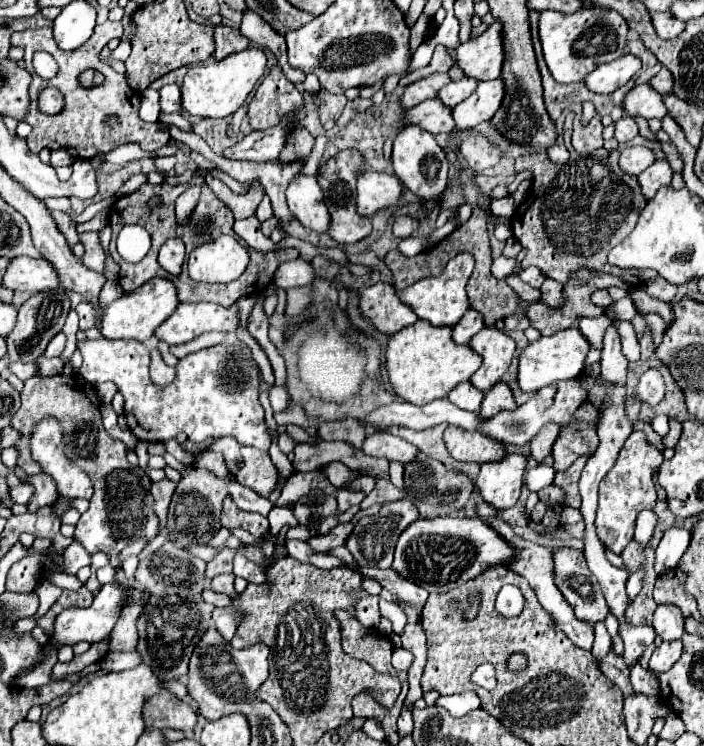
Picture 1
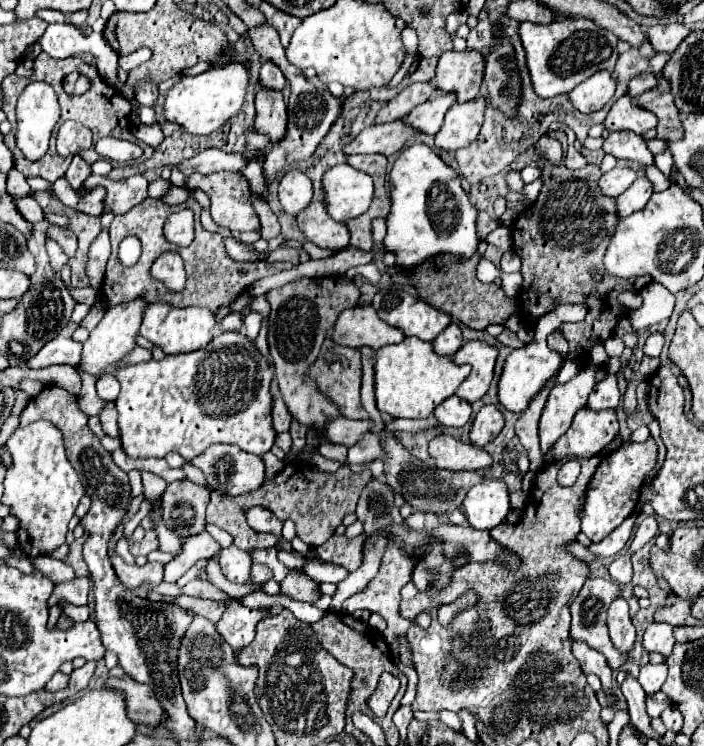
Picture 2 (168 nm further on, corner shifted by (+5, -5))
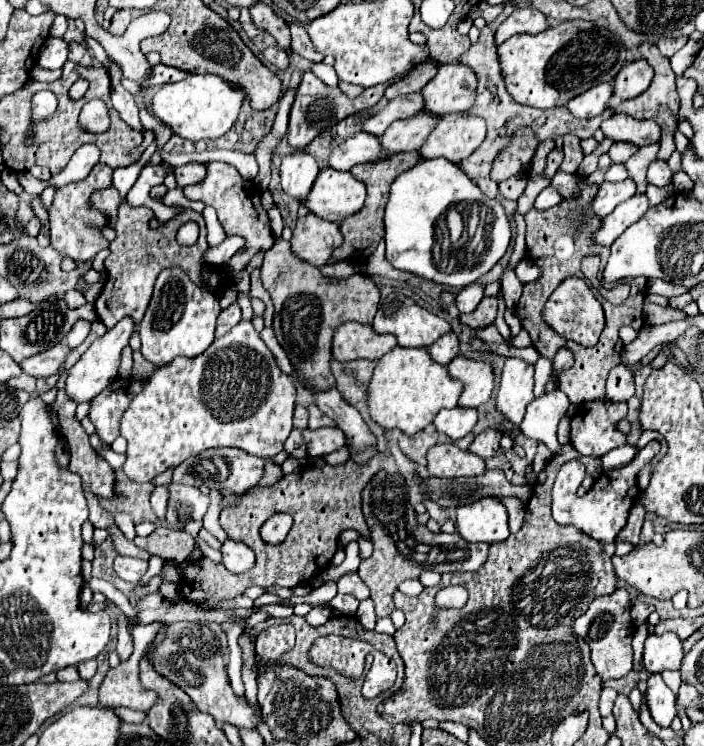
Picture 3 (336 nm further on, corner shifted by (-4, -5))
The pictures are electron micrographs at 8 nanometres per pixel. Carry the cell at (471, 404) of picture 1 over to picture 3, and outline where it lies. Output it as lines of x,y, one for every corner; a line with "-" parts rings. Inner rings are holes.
467,408
441,410
433,420
437,432
449,436
449,440
453,442
467,436
475,424
477,424
477,410
467,410

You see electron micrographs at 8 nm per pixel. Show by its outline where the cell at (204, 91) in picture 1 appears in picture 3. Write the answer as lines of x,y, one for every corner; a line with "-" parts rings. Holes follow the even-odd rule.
187,76
185,80
165,84
161,90
155,92
151,100
151,112
161,118
163,124
167,124
177,136
197,142
205,138
219,138
223,136
237,120
241,102
245,100
245,94
241,90
235,90
229,82
225,82
219,76

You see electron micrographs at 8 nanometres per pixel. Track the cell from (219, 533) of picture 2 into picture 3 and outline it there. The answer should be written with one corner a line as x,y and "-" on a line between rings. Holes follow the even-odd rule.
211,490
211,506
209,506
209,512
203,518
203,528
209,534
213,534
219,542
225,542
227,540
227,534
219,526
219,512
221,512
219,504
221,504
221,494
217,490

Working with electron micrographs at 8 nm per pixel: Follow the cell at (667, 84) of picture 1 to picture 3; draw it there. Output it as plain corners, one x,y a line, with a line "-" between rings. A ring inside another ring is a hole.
645,58
635,62
627,62
625,68
613,78
613,94
621,100
631,100
643,94
653,80
653,68
647,64

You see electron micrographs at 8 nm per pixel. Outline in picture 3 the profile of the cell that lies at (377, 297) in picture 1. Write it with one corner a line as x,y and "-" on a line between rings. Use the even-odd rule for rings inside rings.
345,322
335,330
331,354
339,362
351,360
379,360
397,346
395,336
377,336
371,326
359,322

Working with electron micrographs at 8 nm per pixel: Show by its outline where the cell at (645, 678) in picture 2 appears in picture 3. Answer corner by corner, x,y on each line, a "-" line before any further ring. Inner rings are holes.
653,674
647,680
647,704
649,704
649,712
651,718
657,722
657,726
667,728
671,724
671,720
677,716
677,708
675,708
675,696
669,690
669,686
663,682
661,674

